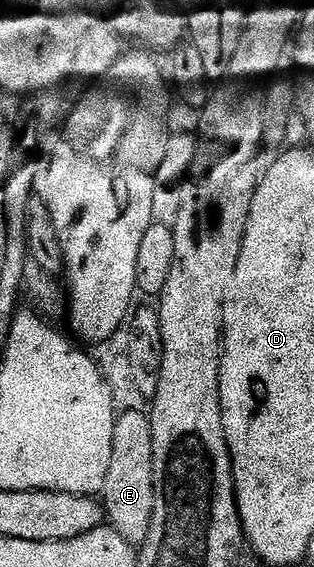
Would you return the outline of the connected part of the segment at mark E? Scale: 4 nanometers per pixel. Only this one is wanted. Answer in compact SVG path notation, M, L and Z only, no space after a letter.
M144 411L118 415L111 442L111 466L103 489L103 507L108 527L134 546L144 544L151 534L151 518L155 510L153 481L153 422Z

